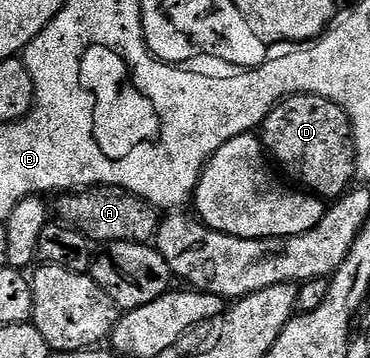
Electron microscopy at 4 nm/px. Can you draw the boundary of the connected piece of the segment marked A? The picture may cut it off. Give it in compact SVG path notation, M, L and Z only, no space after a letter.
M84 188L77 192L64 192L53 204L60 221L68 228L75 229L92 242L100 245L113 242L133 242L134 244L146 244L154 241L159 233L161 223L160 209L140 196L127 192L124 188Z

